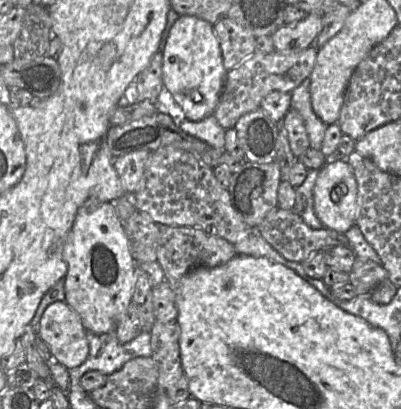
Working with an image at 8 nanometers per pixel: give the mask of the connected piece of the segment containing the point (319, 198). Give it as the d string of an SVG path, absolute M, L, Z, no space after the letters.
M327 156L327 163L319 170L313 190L314 212L325 228L344 234L356 224L357 181L347 159Z

